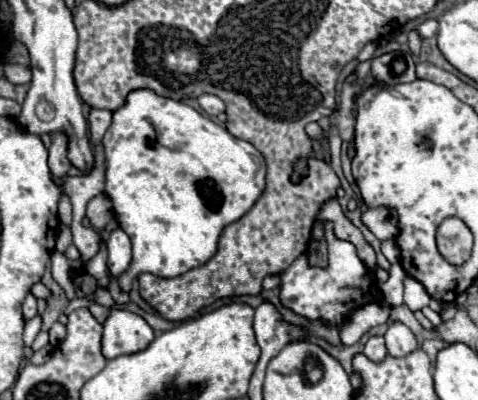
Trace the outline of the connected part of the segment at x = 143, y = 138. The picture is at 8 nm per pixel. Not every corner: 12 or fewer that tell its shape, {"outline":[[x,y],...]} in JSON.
{"outline":[[132,90],[102,138],[122,292],[206,264],[262,154]]}

